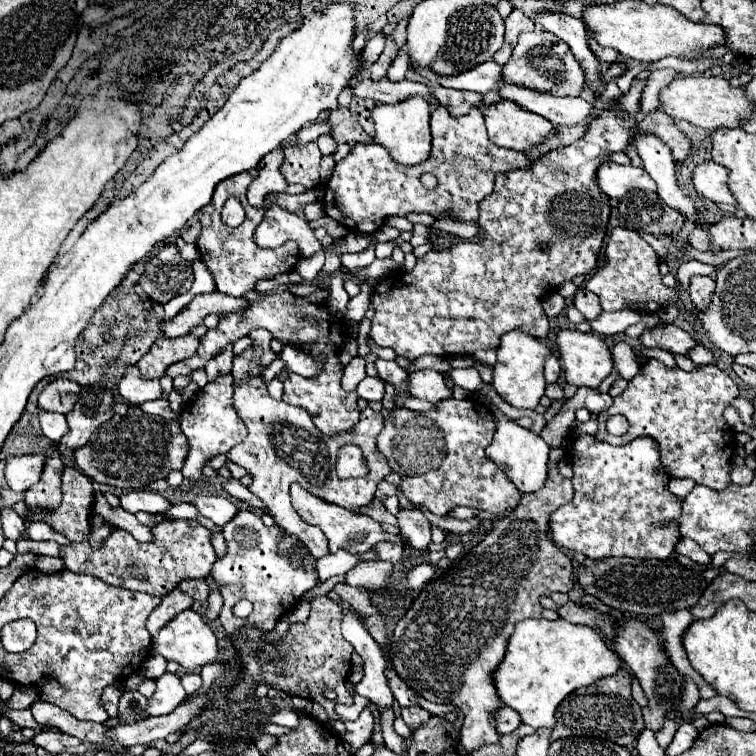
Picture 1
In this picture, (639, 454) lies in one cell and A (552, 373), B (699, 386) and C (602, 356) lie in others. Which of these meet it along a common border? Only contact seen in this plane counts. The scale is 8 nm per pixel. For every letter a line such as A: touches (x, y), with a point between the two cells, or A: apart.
A: apart
B: touches (631, 441)
C: apart

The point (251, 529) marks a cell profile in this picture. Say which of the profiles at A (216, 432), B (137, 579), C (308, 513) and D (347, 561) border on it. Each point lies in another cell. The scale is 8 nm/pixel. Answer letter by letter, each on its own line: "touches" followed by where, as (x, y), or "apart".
A: apart
B: touches (212, 564)
C: apart
D: touches (316, 571)

